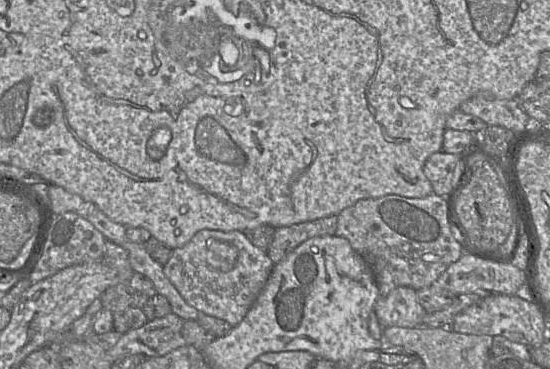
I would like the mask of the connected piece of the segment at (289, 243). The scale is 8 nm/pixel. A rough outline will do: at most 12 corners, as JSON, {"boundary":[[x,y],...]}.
{"boundary":[[338,217],[276,228],[267,254],[276,265],[304,241],[335,235]]}

